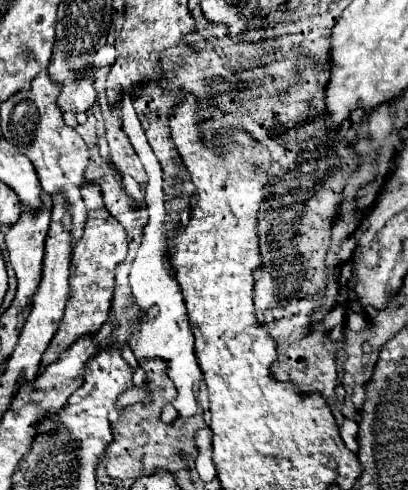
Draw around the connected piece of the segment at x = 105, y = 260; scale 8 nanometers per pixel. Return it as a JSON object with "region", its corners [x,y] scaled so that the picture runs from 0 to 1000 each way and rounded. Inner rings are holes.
{"region":[[[208,371],[199,380],[199,400],[213,416],[218,441],[213,441],[213,453],[208,453],[203,482],[194,486],[194,494],[179,510],[174,563],[169,563],[174,604],[164,612],[159,645],[154,645],[154,653],[145,661],[145,673],[130,690],[130,706],[150,710],[150,714],[169,710],[203,682],[233,682],[262,657],[267,629],[272,629],[272,608],[277,608],[277,584],[282,584],[282,547],[311,522],[306,465],[262,433],[262,424],[252,416],[248,384],[238,376]]]}

